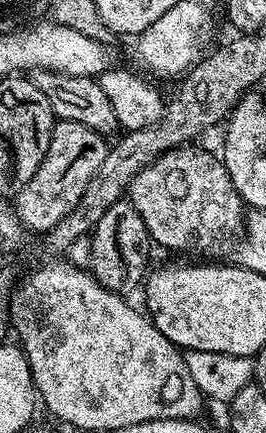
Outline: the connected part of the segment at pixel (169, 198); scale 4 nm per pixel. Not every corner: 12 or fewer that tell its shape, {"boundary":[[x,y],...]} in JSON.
{"boundary":[[219,154],[159,155],[127,198],[149,240],[212,251],[246,204]]}

